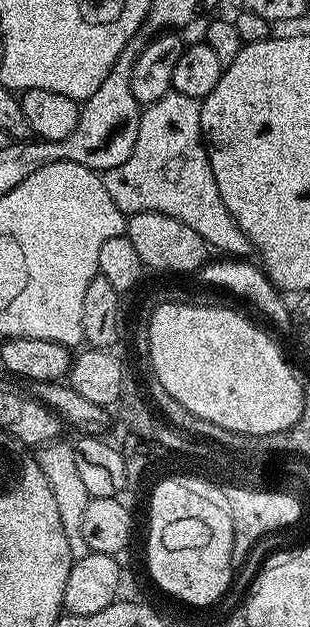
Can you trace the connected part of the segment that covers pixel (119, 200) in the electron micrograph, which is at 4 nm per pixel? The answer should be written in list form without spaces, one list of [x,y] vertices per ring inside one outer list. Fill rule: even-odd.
[[[173,90],[169,91],[167,95],[163,95],[158,101],[147,104],[140,113],[138,141],[134,141],[134,153],[130,153],[130,157],[126,157],[126,161],[122,161],[122,165],[118,165],[118,169],[103,172],[102,178],[106,185],[106,193],[110,193],[110,198],[114,201],[114,205],[118,205],[118,209],[123,211],[125,216],[146,213],[147,211],[150,213],[162,213],[166,217],[174,217],[178,221],[190,225],[190,229],[194,229],[194,233],[198,233],[198,237],[202,237],[209,248],[216,250],[217,247],[220,250],[217,252],[228,257],[248,257],[254,251],[252,242],[246,237],[246,233],[242,233],[238,221],[234,221],[234,217],[230,217],[230,209],[226,209],[226,201],[222,201],[222,197],[218,193],[218,181],[214,181],[214,169],[210,165],[210,157],[208,156],[208,149],[204,145],[204,134],[200,124],[200,105],[201,100],[186,97],[182,93]]]

